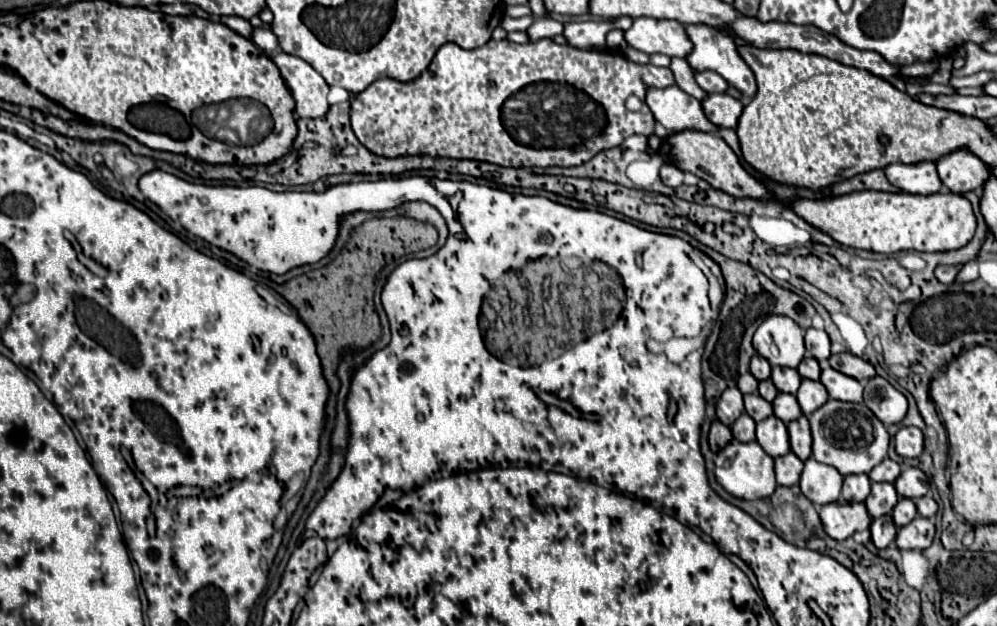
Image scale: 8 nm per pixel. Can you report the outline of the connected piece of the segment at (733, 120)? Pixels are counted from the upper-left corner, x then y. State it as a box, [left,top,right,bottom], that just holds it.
[703,93,743,129]

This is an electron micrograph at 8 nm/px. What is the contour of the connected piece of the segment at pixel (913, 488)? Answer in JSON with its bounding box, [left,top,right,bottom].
[895,467,929,499]

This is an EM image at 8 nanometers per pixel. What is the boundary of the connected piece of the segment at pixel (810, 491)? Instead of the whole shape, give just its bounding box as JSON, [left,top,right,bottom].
[801,457,843,507]

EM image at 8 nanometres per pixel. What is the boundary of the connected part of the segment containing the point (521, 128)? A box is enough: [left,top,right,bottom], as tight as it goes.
[351,39,675,167]

